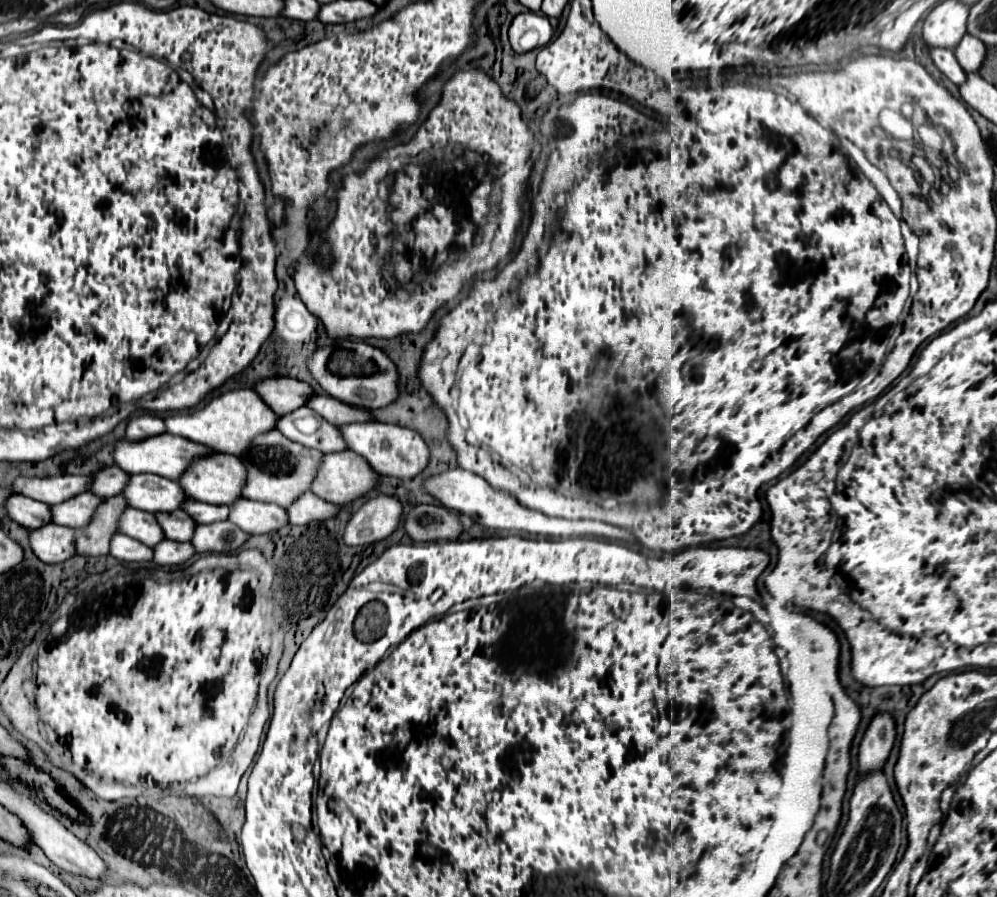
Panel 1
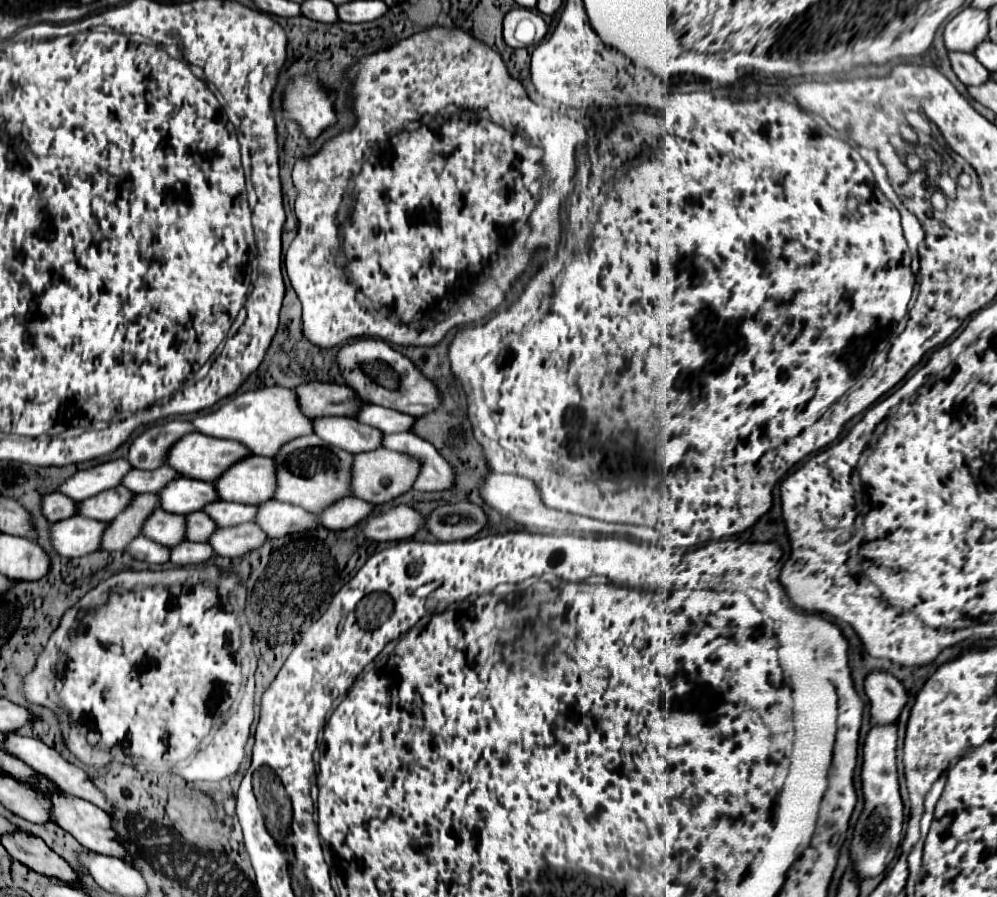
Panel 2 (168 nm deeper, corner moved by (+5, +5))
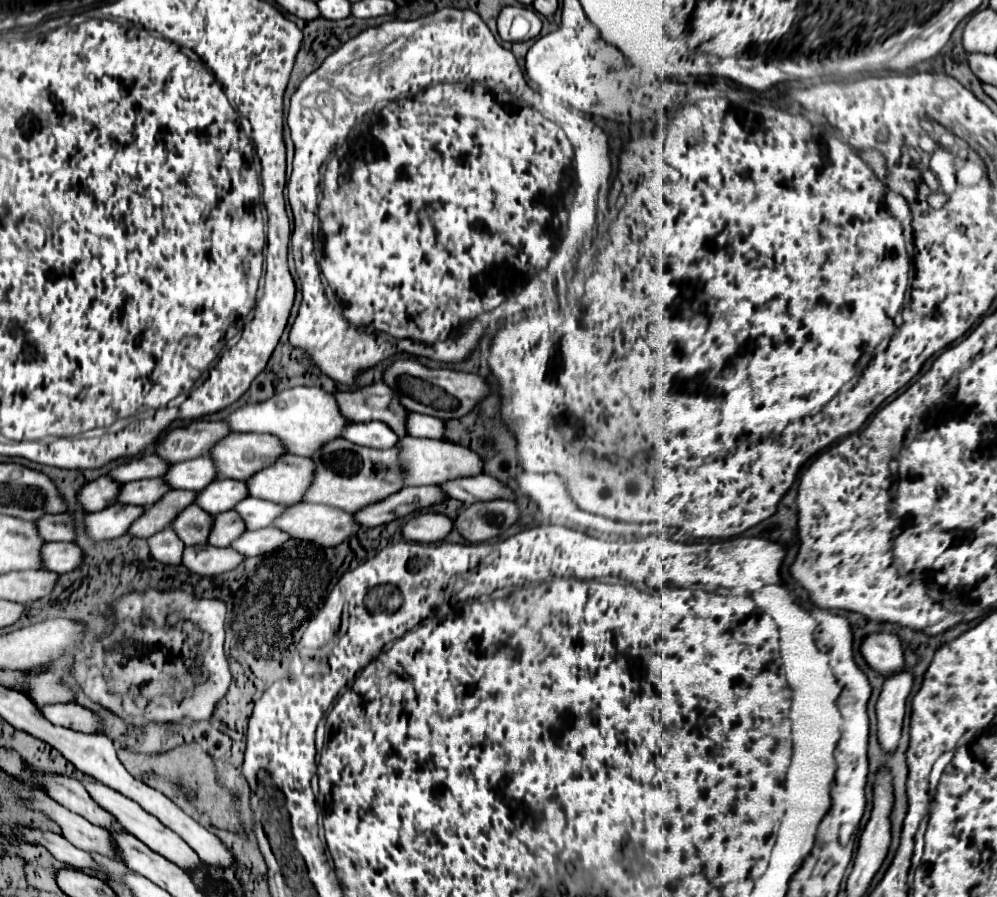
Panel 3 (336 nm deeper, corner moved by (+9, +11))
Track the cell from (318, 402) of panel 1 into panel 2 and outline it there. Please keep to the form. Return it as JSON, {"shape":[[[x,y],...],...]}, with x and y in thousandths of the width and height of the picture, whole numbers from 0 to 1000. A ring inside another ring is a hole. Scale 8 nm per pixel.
{"shape":[[[367,450],[367,455],[363,455],[359,459],[359,464],[355,464],[355,468],[365,470],[373,477],[385,479],[385,482],[401,482],[401,479],[411,479],[413,475],[413,466],[415,464],[407,464],[377,450]]]}

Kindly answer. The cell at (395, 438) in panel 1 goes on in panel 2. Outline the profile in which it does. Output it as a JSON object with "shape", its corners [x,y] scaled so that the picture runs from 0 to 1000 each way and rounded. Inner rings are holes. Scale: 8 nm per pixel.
{"shape":[[[413,482],[385,484],[383,497],[389,502],[409,506],[421,515],[421,526],[417,531],[415,546],[439,548],[439,546],[447,546],[455,540],[453,522],[445,515],[445,511],[437,504],[437,499],[431,493],[427,493],[425,488],[421,488]]]}

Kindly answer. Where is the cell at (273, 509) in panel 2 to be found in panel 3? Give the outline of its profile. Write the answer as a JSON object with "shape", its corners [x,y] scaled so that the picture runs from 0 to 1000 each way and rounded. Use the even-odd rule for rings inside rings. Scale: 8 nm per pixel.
{"shape":[[[311,560],[287,566],[285,575],[281,575],[275,586],[289,593],[293,600],[315,604],[325,611],[339,609],[363,591],[351,571]]]}

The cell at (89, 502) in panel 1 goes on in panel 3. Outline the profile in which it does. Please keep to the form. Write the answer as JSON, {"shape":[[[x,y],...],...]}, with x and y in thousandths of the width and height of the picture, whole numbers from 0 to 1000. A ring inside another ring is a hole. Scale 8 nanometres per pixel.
{"shape":[[[150,533],[150,535],[136,535],[128,537],[122,542],[118,560],[122,562],[138,562],[138,564],[152,564],[156,562],[166,548],[173,544],[160,533]]]}

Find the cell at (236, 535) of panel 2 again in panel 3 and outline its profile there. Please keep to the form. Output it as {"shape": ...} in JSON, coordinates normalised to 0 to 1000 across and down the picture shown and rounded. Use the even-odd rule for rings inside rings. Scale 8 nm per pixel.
{"shape":[[[281,589],[247,591],[239,602],[233,604],[233,611],[243,615],[245,620],[263,620],[281,611],[287,602],[291,602],[291,598]]]}

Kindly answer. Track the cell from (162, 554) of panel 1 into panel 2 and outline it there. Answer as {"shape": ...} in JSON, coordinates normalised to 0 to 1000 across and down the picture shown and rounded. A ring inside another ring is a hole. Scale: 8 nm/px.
{"shape":[[[181,604],[181,609],[171,611],[171,627],[177,631],[191,631],[191,629],[205,629],[209,627],[217,615],[209,611],[207,606],[197,604]]]}

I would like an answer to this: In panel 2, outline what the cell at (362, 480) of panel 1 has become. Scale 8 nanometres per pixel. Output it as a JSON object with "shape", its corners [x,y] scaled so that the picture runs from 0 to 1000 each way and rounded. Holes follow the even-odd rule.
{"shape":[[[385,499],[355,506],[355,515],[351,522],[351,548],[353,548],[353,553],[367,557],[371,562],[391,560],[393,555],[397,555],[413,544],[419,520],[421,517],[415,511],[409,511],[405,506],[397,506],[397,504],[385,502]]]}

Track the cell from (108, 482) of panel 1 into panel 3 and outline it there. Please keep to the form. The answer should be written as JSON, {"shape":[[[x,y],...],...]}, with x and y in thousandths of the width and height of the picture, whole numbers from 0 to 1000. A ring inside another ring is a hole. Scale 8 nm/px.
{"shape":[[[195,511],[187,515],[173,517],[173,522],[164,528],[164,535],[173,544],[185,544],[185,546],[201,546],[219,535],[221,528],[217,524],[217,517],[209,511]]]}

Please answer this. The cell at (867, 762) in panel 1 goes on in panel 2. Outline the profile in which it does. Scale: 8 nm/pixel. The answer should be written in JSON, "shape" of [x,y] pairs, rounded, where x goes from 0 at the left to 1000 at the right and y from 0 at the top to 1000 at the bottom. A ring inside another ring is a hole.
{"shape":[[[873,749],[867,769],[873,780],[873,809],[897,807],[911,780],[905,760],[889,749]]]}

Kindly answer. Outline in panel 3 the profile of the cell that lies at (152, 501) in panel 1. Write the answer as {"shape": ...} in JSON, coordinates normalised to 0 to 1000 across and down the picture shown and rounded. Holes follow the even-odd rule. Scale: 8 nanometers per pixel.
{"shape":[[[217,535],[199,551],[197,562],[211,573],[235,569],[239,560],[249,555],[249,542],[243,535]]]}

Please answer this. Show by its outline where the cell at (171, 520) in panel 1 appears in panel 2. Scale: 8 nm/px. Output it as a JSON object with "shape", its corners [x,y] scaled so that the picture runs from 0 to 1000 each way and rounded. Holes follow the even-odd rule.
{"shape":[[[205,571],[187,573],[187,602],[191,604],[207,604],[209,595],[217,589],[217,584]]]}

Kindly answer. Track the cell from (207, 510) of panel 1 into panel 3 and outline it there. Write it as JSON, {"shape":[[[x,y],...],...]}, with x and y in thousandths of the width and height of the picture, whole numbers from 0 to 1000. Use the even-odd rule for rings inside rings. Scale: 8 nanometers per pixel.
{"shape":[[[247,555],[237,564],[237,571],[245,575],[249,591],[261,591],[273,586],[275,580],[285,573],[285,569],[287,569],[285,564],[261,555]]]}

